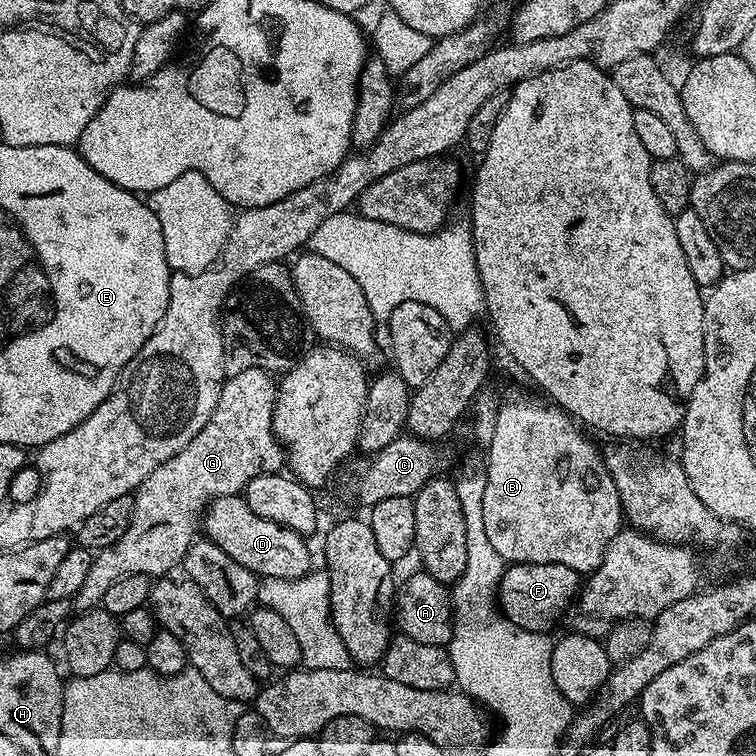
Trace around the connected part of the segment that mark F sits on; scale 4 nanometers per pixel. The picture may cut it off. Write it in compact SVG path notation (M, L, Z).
M508 564L500 579L498 607L507 620L514 622L514 626L518 626L522 630L530 630L531 632L547 633L549 631L548 627L559 616L561 619L567 613L581 587L581 573L575 572L570 566L562 566L561 564Z

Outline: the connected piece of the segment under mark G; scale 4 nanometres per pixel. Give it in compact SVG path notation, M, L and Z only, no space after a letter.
M261 368L242 370L242 374L225 379L210 422L206 422L174 458L166 458L166 462L140 484L134 493L134 514L130 526L126 526L126 534L93 555L82 590L78 590L74 598L77 609L97 607L118 578L130 574L160 578L171 573L168 571L183 561L188 547L197 539L202 513L213 500L243 493L254 477L281 467L282 445L272 429L277 391L277 381Z

